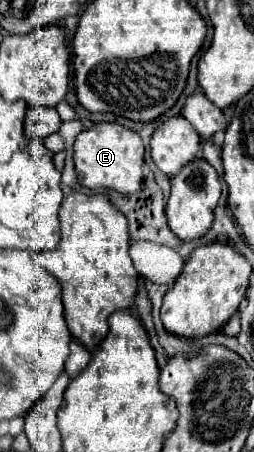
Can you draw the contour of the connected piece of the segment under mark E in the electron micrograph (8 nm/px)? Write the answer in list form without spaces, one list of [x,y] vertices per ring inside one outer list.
[[[102,121],[82,131],[74,143],[74,163],[76,163],[78,181],[84,187],[114,189],[122,195],[132,195],[142,189],[144,145],[136,131],[126,129],[120,123]]]

